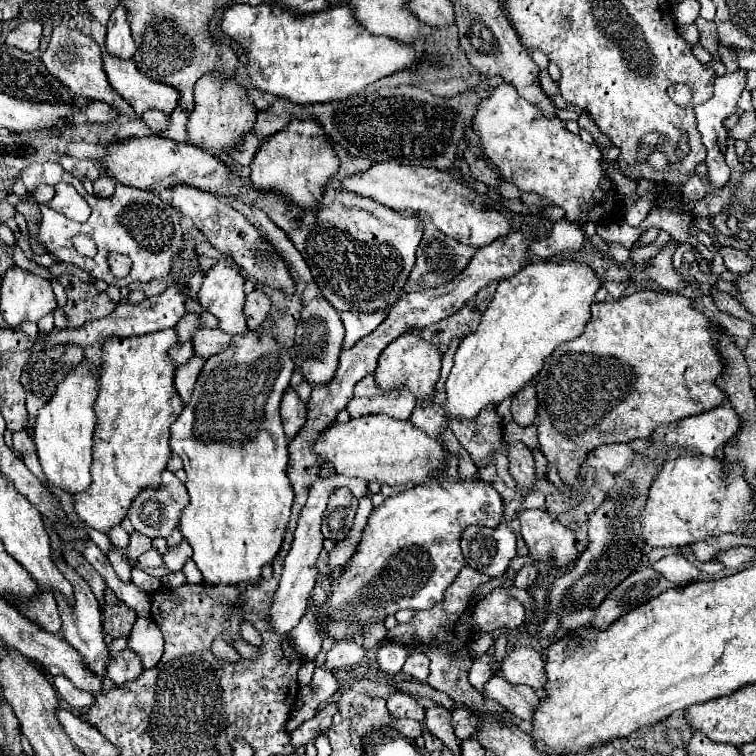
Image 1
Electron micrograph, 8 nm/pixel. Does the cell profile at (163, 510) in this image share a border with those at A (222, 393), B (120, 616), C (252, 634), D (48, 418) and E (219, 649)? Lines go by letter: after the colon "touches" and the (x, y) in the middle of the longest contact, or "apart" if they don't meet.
A: touches (185, 505)
B: apart
C: apart
D: apart
E: apart

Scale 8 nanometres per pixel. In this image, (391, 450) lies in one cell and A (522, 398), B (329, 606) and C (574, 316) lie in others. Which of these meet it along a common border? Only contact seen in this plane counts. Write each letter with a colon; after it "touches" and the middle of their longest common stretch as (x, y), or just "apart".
A: apart
B: touches (419, 483)
C: touches (426, 433)

